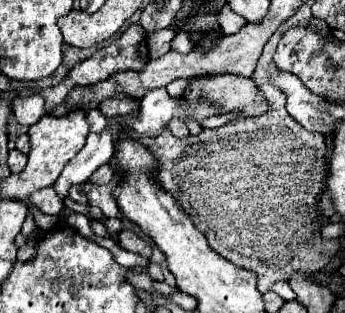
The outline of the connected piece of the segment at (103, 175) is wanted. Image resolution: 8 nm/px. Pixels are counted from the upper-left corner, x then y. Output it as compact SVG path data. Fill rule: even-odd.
M101 165L93 175L91 175L91 183L95 185L103 185L103 183L109 183L111 181L111 175L113 175L113 169L109 165Z

